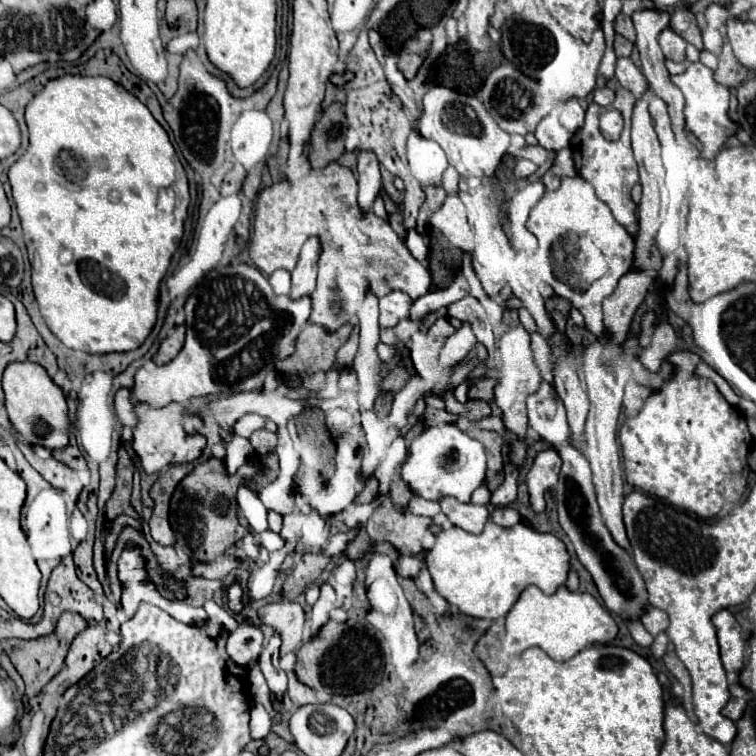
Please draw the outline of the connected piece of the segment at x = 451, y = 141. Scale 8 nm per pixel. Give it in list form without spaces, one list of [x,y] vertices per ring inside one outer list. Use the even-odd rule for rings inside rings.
[[[431,87],[425,93],[419,131],[425,139],[433,139],[441,145],[449,165],[453,165],[461,177],[493,177],[511,143],[511,135],[493,121],[477,97],[461,95],[443,87]]]

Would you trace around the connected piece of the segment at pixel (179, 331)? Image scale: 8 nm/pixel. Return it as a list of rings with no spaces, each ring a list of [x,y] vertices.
[[[179,325],[179,327],[175,327],[175,331],[173,331],[171,335],[167,335],[167,337],[161,341],[159,351],[157,351],[157,355],[155,355],[155,363],[157,363],[157,365],[169,363],[169,361],[181,351],[183,341],[185,341],[185,327]]]

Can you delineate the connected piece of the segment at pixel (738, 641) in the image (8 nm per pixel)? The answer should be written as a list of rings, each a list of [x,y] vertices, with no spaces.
[[[721,609],[711,617],[711,621],[717,629],[723,667],[735,673],[741,671],[745,661],[745,637],[735,615],[729,609]]]

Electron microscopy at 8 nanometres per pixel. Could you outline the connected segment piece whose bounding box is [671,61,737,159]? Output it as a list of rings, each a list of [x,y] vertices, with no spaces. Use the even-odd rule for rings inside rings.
[[[687,63],[687,69],[679,75],[671,75],[671,83],[681,89],[685,95],[685,119],[687,119],[687,129],[703,143],[701,155],[705,159],[711,159],[717,155],[717,151],[723,147],[725,139],[735,133],[737,125],[729,121],[729,91],[727,87],[719,85],[713,81],[713,71],[703,65],[703,63]]]

